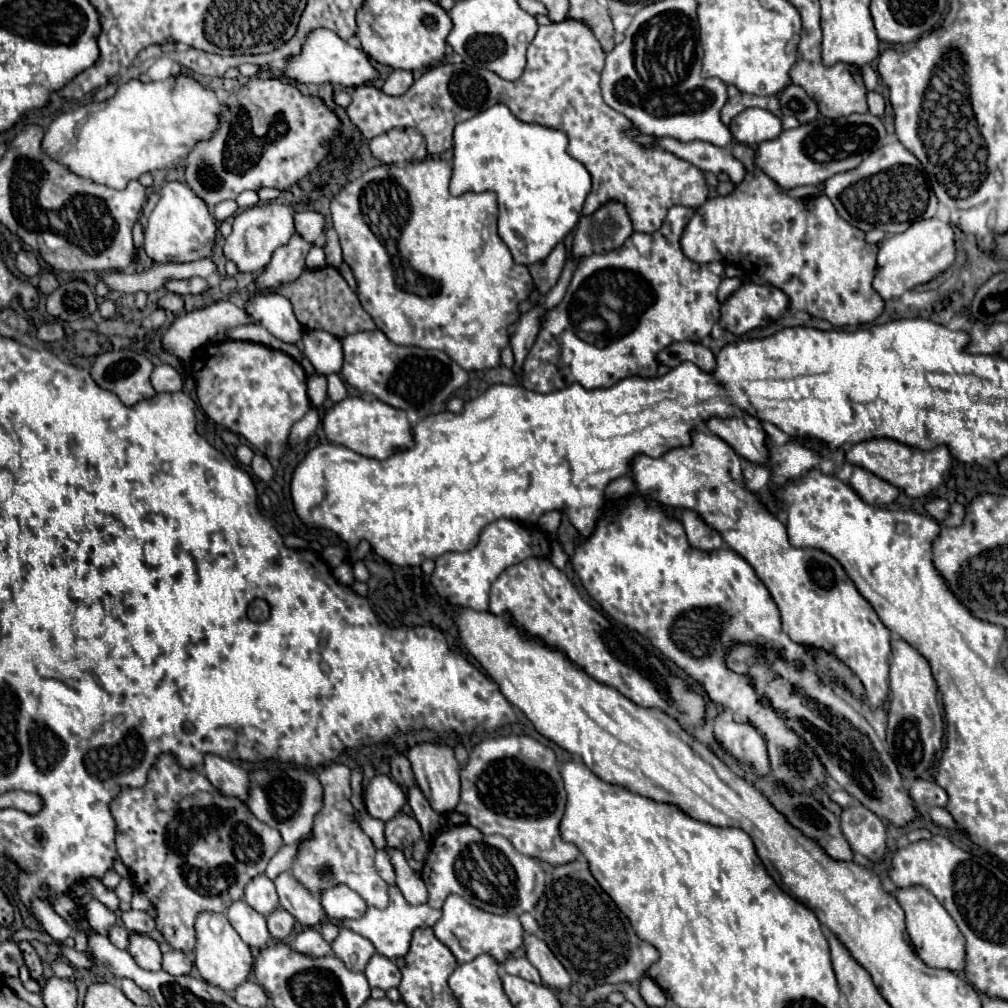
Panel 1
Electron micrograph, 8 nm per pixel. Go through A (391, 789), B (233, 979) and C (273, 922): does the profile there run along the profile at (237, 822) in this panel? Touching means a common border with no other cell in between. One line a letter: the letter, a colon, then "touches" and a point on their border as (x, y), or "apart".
A: apart
B: touches (196, 918)
C: apart

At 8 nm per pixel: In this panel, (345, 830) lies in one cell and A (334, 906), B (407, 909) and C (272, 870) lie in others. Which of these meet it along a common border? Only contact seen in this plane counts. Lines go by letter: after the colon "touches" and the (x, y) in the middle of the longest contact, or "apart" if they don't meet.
A: touches (350, 889)
B: touches (386, 904)
C: touches (299, 847)

